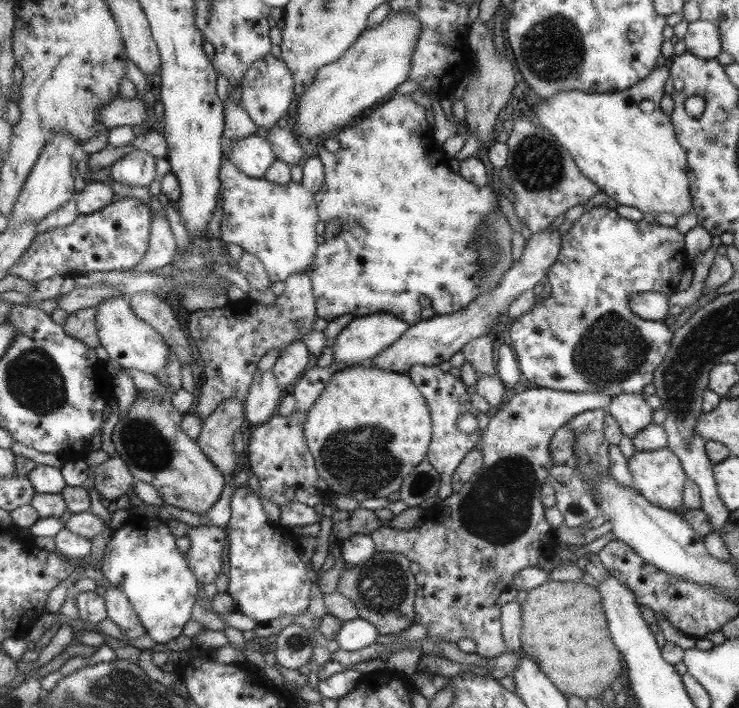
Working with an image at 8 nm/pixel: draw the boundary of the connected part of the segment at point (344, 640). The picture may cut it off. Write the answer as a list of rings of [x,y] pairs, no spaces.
[[[355,617],[342,621],[334,640],[341,650],[351,652],[373,643],[377,635],[374,626],[362,618]]]

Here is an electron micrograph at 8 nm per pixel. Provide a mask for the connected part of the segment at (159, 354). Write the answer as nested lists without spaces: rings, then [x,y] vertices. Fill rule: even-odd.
[[[126,296],[111,297],[94,306],[97,310],[95,325],[100,345],[106,350],[112,367],[135,368],[141,372],[162,373],[169,362],[167,344],[150,324],[143,322],[130,306]]]

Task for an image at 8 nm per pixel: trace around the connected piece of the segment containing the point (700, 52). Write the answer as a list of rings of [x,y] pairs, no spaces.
[[[692,20],[687,25],[684,40],[685,52],[702,59],[715,59],[721,52],[719,33],[715,22]]]

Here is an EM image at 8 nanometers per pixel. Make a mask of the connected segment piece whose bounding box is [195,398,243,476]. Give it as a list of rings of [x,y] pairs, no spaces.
[[[228,398],[221,401],[221,404],[207,419],[203,420],[201,430],[195,440],[199,448],[202,448],[203,455],[214,464],[217,469],[222,472],[223,476],[233,476],[235,470],[235,454],[233,454],[233,436],[231,432],[235,432],[239,428],[239,424],[243,422],[243,408],[241,402],[235,398]]]

